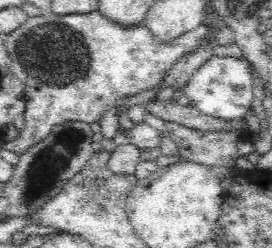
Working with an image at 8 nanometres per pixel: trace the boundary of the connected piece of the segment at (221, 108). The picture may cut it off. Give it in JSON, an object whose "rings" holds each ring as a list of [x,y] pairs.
{"rings":[[[218,55],[202,63],[192,78],[184,84],[183,96],[187,96],[189,106],[202,112],[202,114],[224,120],[243,118],[248,112],[254,97],[252,95],[253,79],[249,71],[250,64],[245,57],[232,59]]]}

